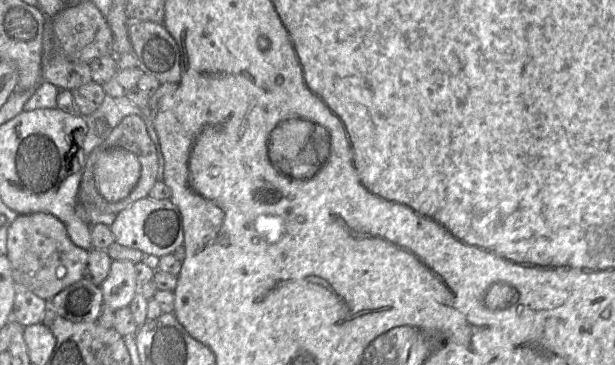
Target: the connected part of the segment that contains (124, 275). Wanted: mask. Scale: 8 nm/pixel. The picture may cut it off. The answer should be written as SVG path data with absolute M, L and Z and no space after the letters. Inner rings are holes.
M112 261L110 272L100 285L103 304L113 311L129 307L138 286L132 262Z

